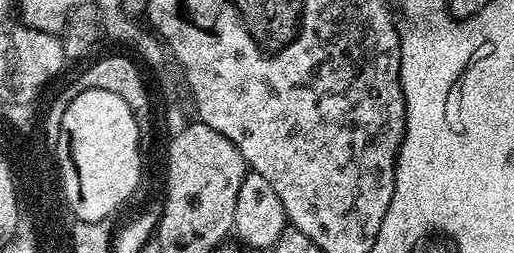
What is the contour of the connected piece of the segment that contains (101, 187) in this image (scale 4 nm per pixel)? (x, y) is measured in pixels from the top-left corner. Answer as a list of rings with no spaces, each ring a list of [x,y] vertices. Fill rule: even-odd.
[[[87,90],[81,92],[79,96],[73,99],[72,103],[69,104],[68,108],[65,110],[64,115],[67,118],[67,146],[75,146],[75,187],[71,190],[71,198],[79,204],[83,212],[93,218],[99,218],[100,212],[105,212],[113,208],[119,210],[120,207],[123,206],[122,202],[139,186],[139,157],[141,157],[139,148],[139,128],[138,122],[134,118],[134,114],[130,110],[129,105],[127,105],[125,100],[121,100],[115,92]]]

